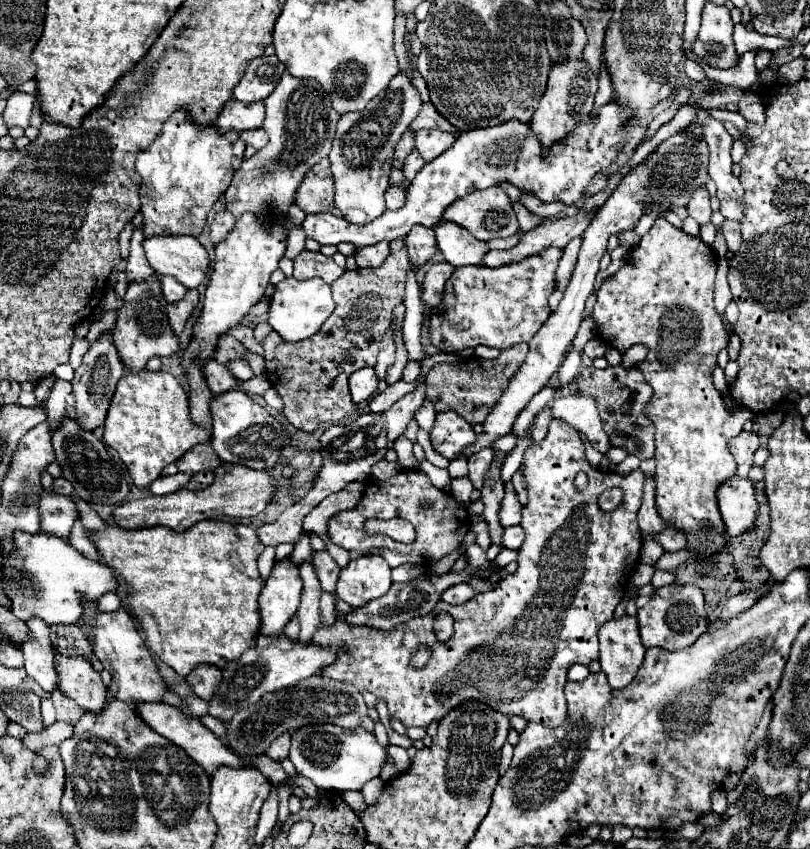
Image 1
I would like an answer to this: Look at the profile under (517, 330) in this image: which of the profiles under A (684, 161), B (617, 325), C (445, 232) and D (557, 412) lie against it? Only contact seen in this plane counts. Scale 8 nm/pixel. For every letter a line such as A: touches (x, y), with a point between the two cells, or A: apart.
A: touches (540, 327)
B: apart
C: touches (468, 265)
D: apart

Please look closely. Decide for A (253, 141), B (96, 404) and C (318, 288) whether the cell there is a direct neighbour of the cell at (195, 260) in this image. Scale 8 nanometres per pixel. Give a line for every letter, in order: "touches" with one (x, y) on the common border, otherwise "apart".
A: apart
B: apart
C: apart

